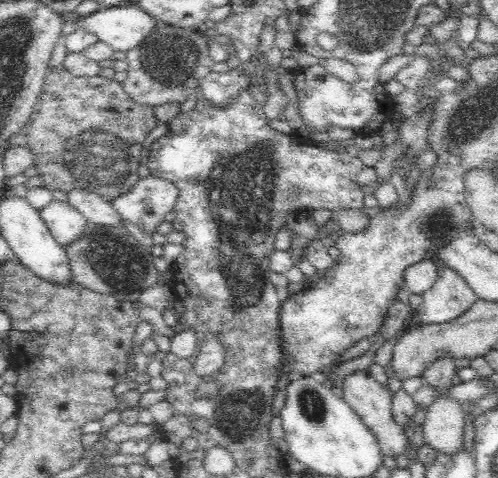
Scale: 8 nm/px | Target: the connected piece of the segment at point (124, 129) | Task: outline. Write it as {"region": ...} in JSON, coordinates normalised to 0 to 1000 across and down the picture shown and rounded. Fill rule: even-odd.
{"region":[[[127,136],[92,151],[80,201],[72,209],[68,234],[56,255],[8,297],[4,312],[16,314],[44,305],[64,316],[68,345],[74,347],[76,370],[86,377],[86,391],[104,400],[127,400],[137,406],[147,397],[177,397],[197,404],[213,421],[225,423],[237,410],[261,402],[277,381],[277,347],[285,297],[315,255],[307,224],[269,213],[253,192],[247,176],[227,163],[193,159],[149,159]]]}

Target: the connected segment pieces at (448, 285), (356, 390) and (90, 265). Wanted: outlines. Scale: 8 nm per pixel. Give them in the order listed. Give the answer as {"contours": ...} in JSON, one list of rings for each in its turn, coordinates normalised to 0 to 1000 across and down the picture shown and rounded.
{"contours":[[[[884,554],[873,592],[845,621],[835,651],[847,680],[900,676],[960,626],[936,586],[892,554]]],[[[719,772],[713,780],[693,787],[689,803],[689,835],[707,851],[707,858],[723,870],[727,883],[739,891],[747,908],[759,923],[759,933],[767,950],[795,954],[795,950],[815,950],[817,914],[811,891],[791,883],[785,864],[785,833],[789,822],[777,810],[759,801],[743,776]]],[[[173,469],[165,494],[149,502],[141,515],[129,517],[137,546],[141,546],[141,567],[155,594],[201,615],[225,617],[243,630],[271,632],[281,623],[281,615],[305,598],[325,594],[327,579],[335,573],[319,569],[309,556],[309,533],[289,515],[283,515],[249,477],[219,477],[201,469]]]]}

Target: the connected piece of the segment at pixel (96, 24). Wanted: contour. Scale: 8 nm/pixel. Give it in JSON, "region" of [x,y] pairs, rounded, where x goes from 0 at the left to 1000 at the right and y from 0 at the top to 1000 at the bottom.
{"region":[[[271,6],[253,13],[229,13],[197,19],[171,36],[139,38],[124,59],[124,73],[149,67],[157,59],[171,59],[177,67],[193,71],[201,88],[223,96],[231,107],[253,109],[273,100],[321,46],[305,38],[295,25],[281,19]]]}

